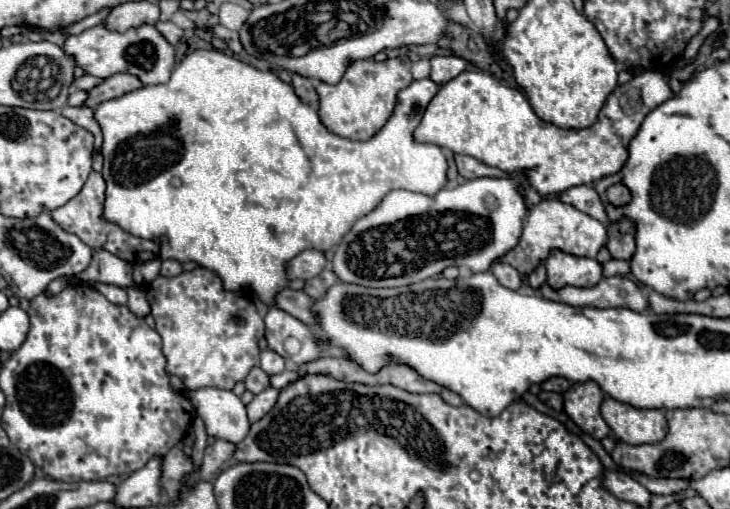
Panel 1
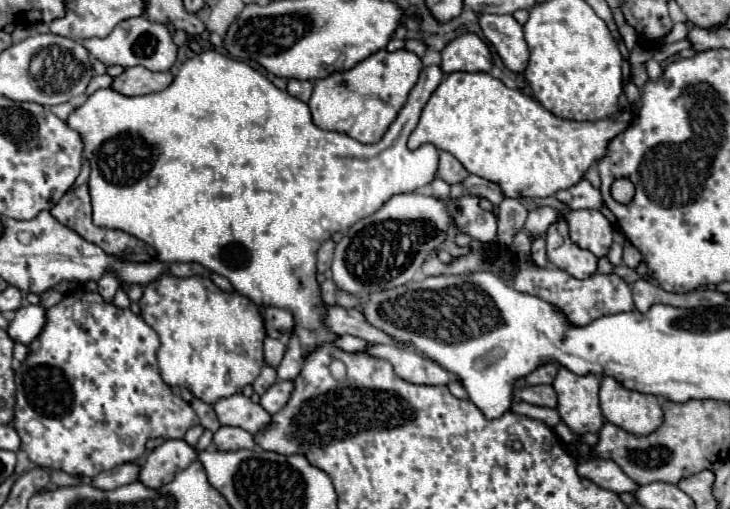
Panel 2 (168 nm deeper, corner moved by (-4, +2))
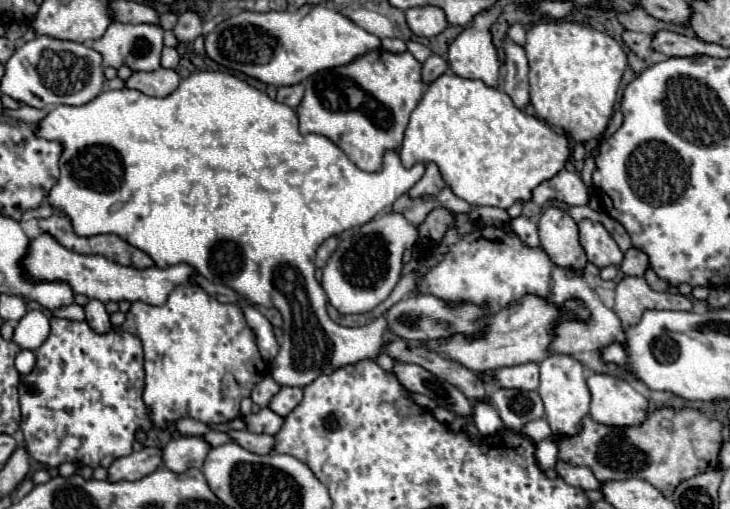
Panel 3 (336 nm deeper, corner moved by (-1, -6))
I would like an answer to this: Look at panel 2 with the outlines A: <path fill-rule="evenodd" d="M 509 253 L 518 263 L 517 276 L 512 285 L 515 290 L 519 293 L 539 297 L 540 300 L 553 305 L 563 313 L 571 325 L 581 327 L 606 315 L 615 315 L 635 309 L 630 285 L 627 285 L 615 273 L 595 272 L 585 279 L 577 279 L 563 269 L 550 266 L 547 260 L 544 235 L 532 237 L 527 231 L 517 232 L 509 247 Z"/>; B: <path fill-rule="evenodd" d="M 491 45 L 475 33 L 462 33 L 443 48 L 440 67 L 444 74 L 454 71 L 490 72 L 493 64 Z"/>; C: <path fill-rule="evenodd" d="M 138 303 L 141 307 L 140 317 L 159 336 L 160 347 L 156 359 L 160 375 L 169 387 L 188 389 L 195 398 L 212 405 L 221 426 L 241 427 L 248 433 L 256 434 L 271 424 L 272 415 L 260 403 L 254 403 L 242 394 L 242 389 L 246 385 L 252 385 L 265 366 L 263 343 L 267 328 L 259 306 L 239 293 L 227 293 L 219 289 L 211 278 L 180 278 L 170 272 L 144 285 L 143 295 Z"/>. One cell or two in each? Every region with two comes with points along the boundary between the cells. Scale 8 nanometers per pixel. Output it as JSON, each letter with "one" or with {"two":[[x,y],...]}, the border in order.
{"A":{"two":[[532,237],[530,243],[531,261],[540,267],[548,265]]},"B":"one","C":{"two":[[241,392],[219,398],[212,405]]}}

